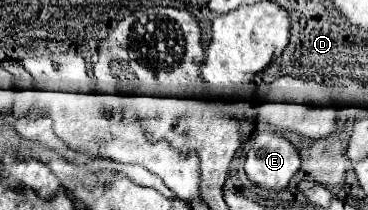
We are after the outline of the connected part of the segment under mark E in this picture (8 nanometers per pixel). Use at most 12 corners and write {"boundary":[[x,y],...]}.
{"boundary":[[273,129],[255,137],[247,179],[267,191],[287,189],[301,159]]}

